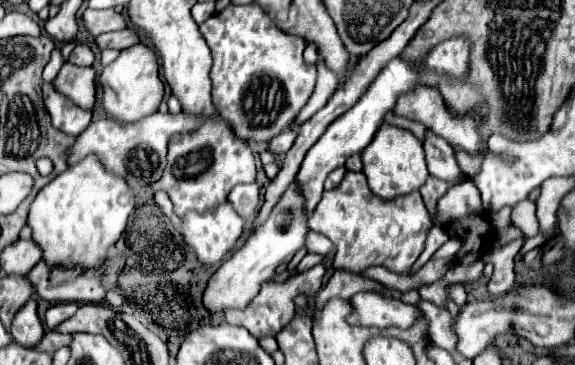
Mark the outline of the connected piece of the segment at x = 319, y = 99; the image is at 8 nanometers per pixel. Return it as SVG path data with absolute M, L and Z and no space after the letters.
M318 64L318 84L314 88L314 94L296 118L310 118L316 110L320 110L328 102L328 98L334 94L336 88L338 88L336 76L324 64Z

